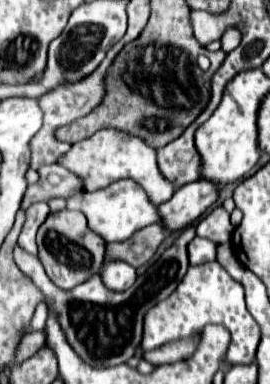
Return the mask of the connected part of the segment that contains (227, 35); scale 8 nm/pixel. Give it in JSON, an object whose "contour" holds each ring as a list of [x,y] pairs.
{"contour":[[[228,27],[226,31],[224,31],[224,35],[222,35],[222,49],[228,53],[228,51],[232,51],[232,49],[236,49],[238,47],[238,43],[240,43],[240,31],[236,29],[236,27]]]}

